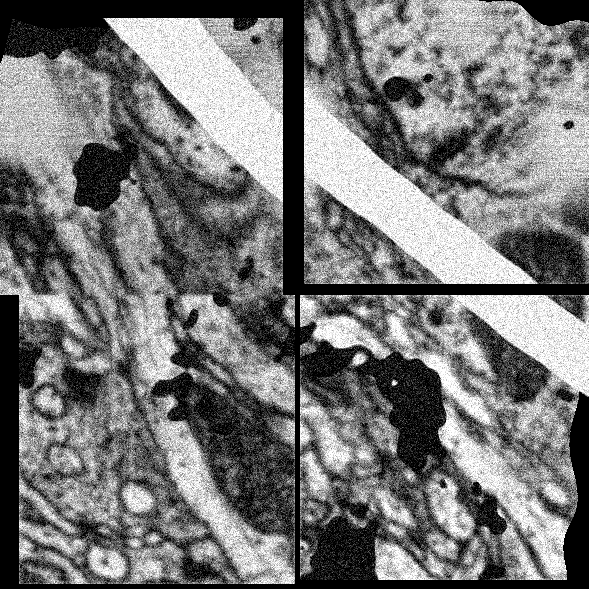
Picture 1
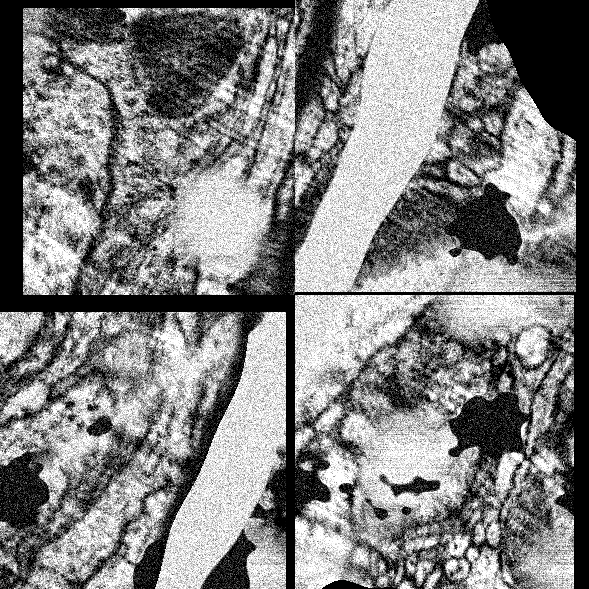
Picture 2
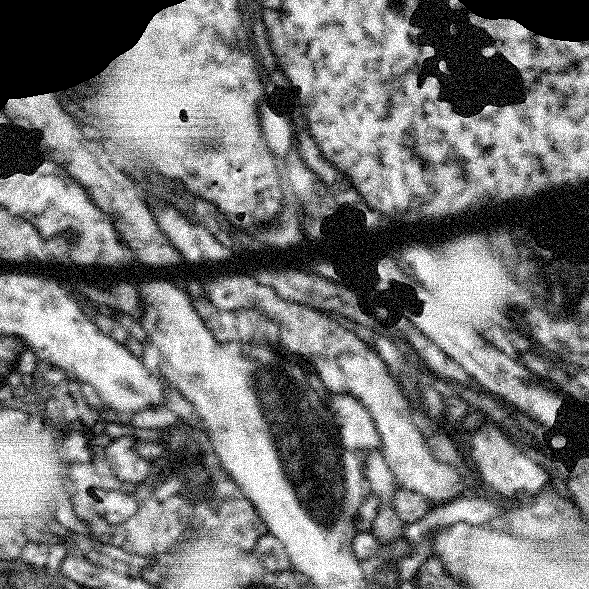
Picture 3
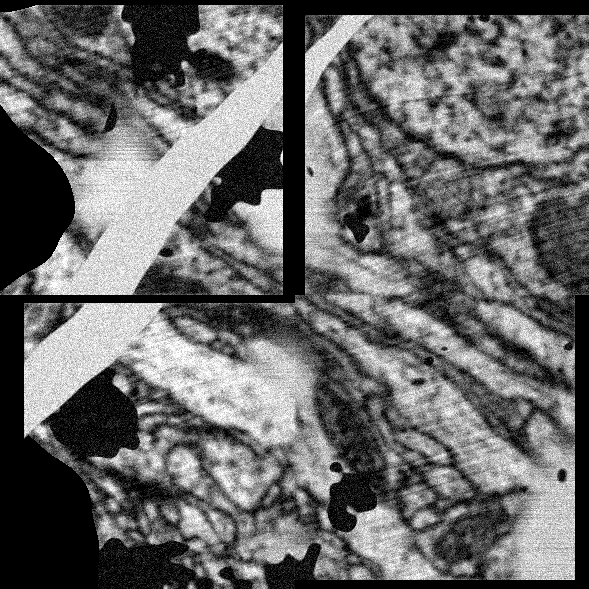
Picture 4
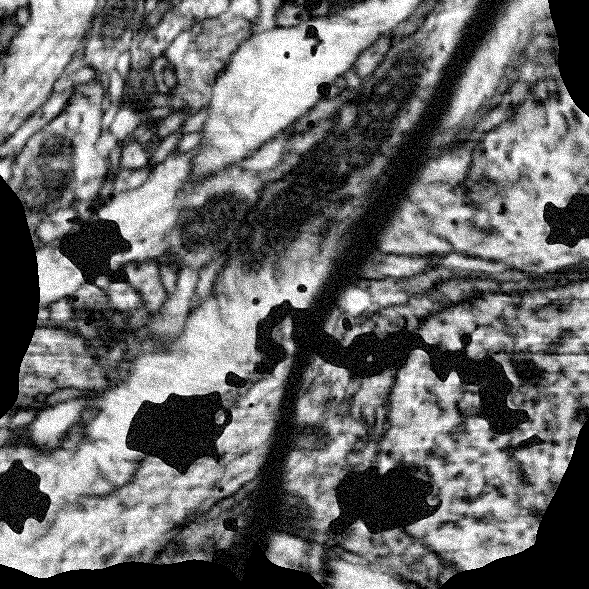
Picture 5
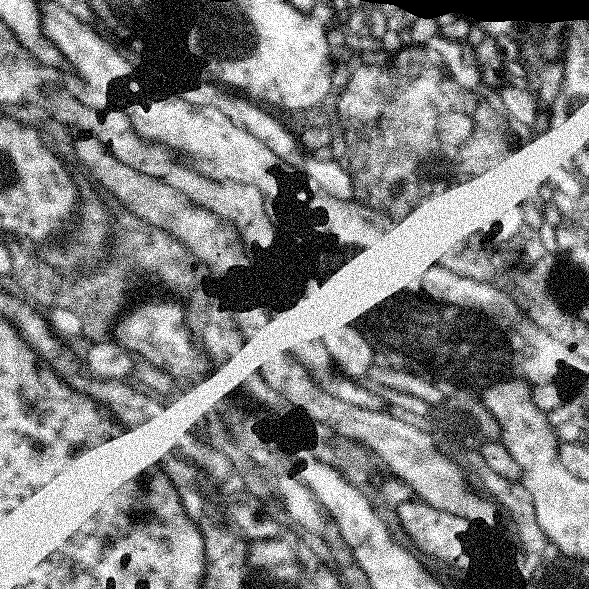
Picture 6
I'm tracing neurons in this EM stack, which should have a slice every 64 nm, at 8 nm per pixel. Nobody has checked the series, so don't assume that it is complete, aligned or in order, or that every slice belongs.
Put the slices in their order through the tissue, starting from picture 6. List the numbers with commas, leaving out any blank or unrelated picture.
6, 1, 2, 3, 4, 5

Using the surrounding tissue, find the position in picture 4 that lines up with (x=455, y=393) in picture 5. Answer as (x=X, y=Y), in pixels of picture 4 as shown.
(x=478, y=108)

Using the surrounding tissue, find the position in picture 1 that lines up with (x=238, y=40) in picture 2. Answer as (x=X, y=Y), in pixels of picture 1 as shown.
(x=513, y=396)

